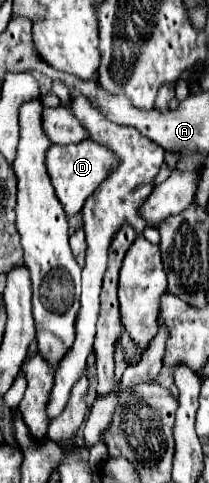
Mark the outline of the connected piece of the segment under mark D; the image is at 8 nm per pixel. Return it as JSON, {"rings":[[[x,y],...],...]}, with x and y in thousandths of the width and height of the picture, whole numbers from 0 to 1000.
{"rings":[[[397,290],[378,298],[311,298],[311,302],[254,298],[215,319],[215,344],[273,398],[273,410],[311,431],[311,443],[359,447],[388,435],[416,406],[445,402],[445,393],[522,364],[531,348],[560,344],[560,327],[483,298],[445,290]]]}

